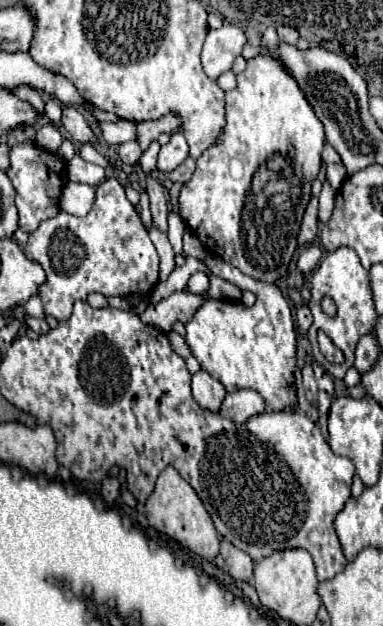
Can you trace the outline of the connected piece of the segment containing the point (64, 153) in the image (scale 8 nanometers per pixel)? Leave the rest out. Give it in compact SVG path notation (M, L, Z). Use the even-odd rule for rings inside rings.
M63 140L63 144L55 150L55 156L59 156L63 162L69 162L75 156L75 148L71 140Z

